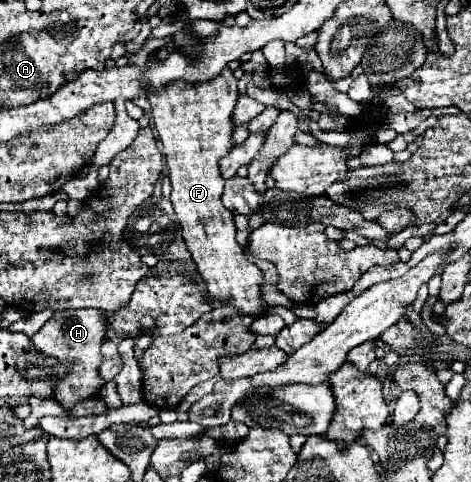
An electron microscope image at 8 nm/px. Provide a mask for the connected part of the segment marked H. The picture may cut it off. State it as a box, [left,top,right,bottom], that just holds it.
[32,309,108,409]

